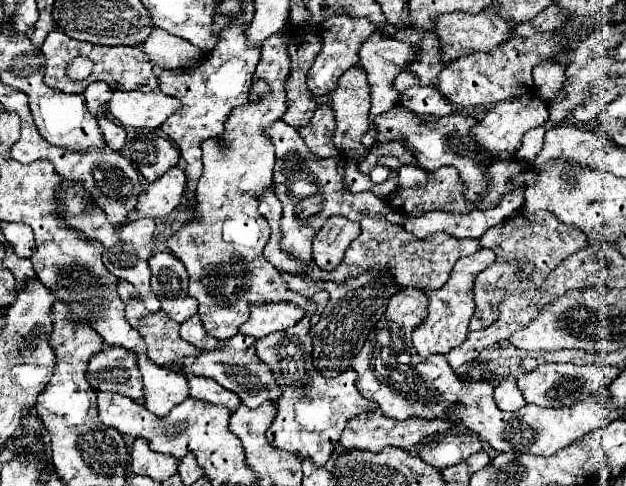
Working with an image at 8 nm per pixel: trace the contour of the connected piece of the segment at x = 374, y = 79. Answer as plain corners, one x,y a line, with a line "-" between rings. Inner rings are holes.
374,33
366,43
362,43
360,49
360,65
364,67
364,71
368,73
368,83
370,83
370,99
372,99
372,109
370,109
370,131
362,137
362,143
366,149
370,149
376,141
376,129
372,127
372,119
380,113
390,111
390,107
396,105
400,93
392,87
396,75
400,71
404,71
404,67
408,67
408,63
412,63
412,59
416,59
416,45
412,43
402,43
396,41
392,37
384,37
382,33

